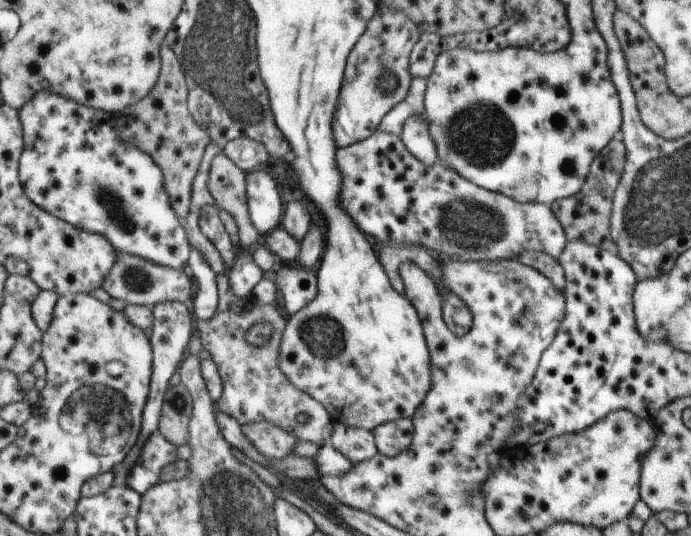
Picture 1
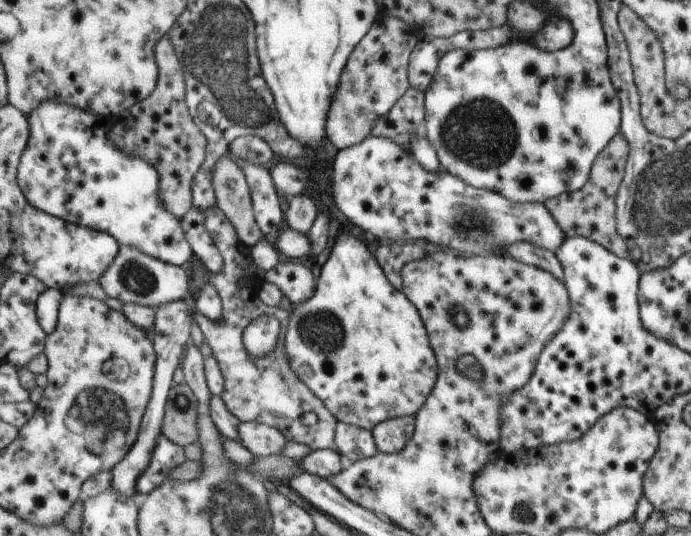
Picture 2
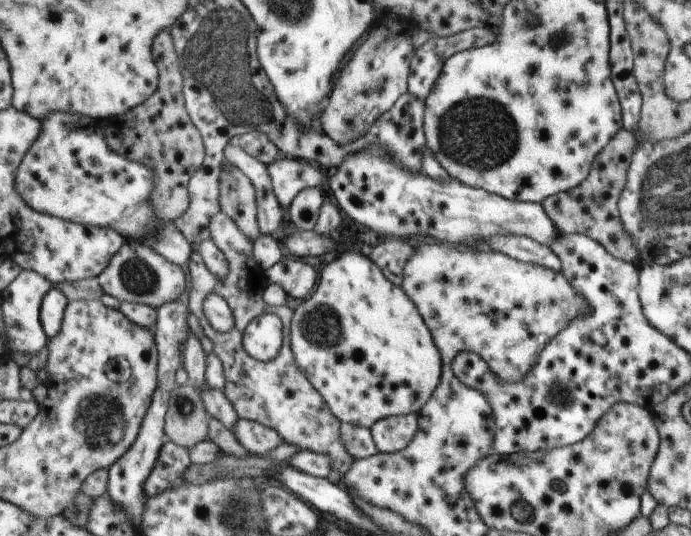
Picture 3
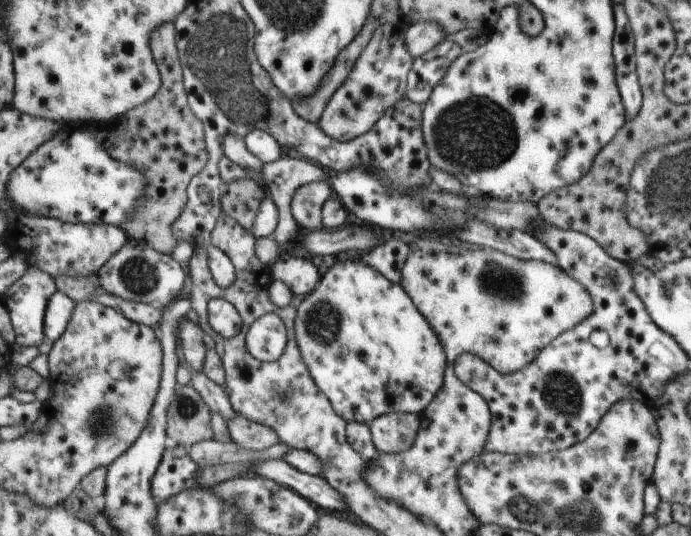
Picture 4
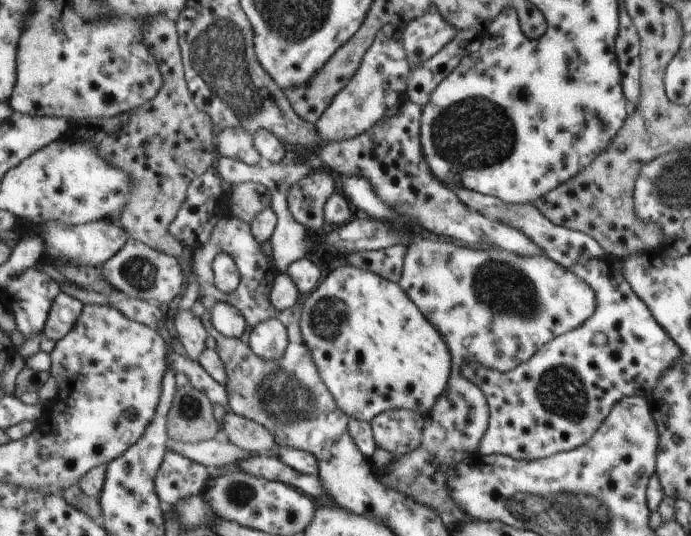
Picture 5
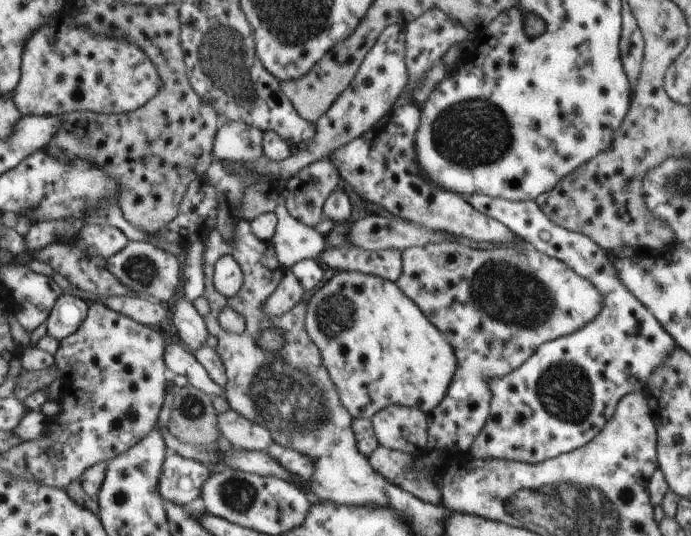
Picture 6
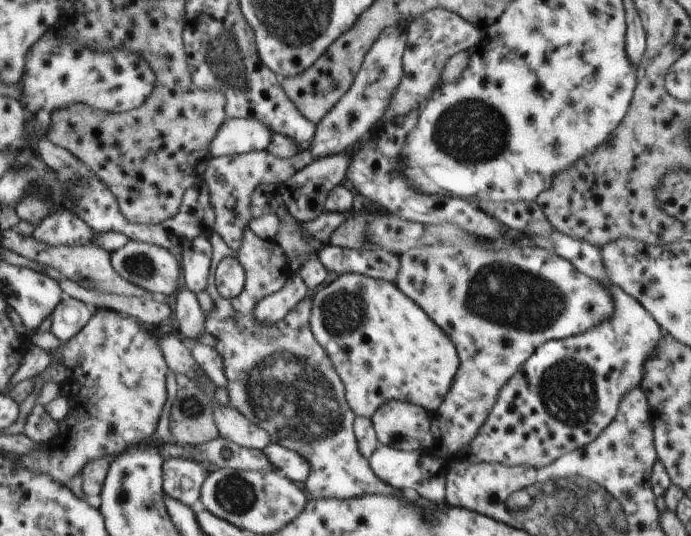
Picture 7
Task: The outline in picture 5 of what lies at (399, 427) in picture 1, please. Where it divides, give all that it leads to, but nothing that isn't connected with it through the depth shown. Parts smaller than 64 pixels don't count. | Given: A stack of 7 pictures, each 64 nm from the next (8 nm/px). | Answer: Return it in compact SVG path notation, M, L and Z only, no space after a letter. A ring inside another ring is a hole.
M387 410L371 418L369 423L377 448L393 455L411 452L422 441L423 416L415 410Z

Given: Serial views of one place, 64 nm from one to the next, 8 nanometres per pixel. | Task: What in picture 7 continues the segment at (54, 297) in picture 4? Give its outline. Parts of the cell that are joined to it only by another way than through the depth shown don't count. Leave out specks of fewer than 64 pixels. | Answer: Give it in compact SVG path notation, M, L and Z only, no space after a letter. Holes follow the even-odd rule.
M65 296L52 314L50 330L61 344L65 344L91 322L93 315L93 308L86 302Z

